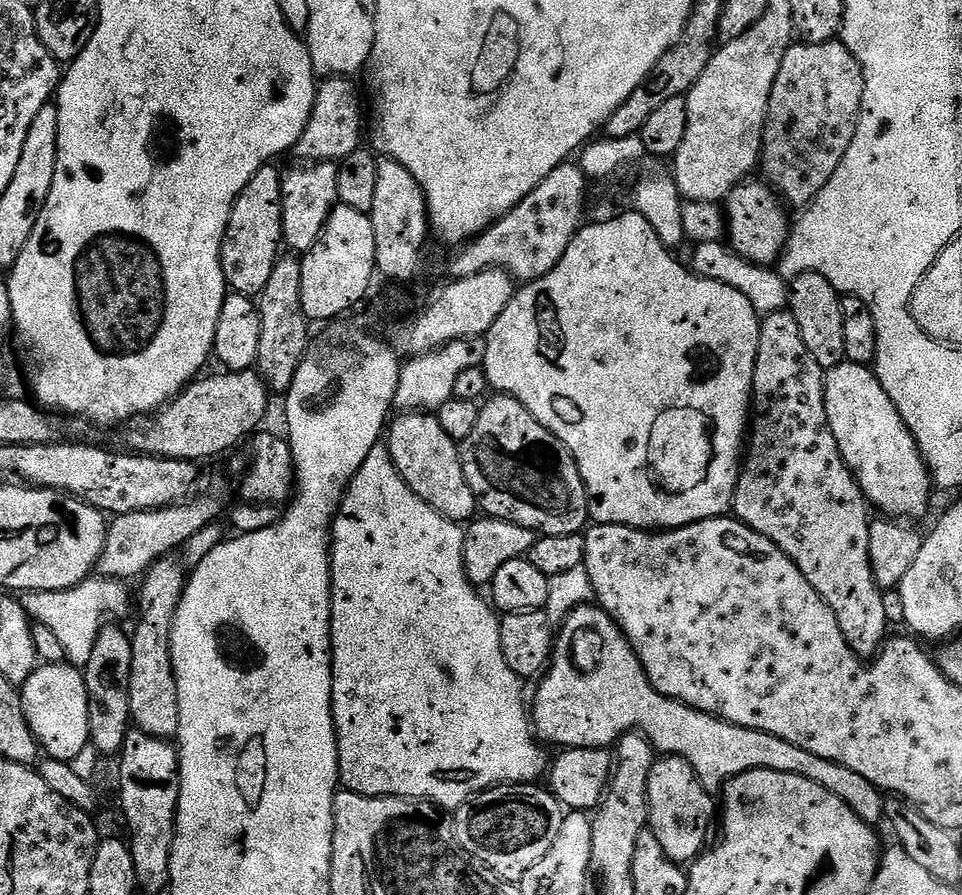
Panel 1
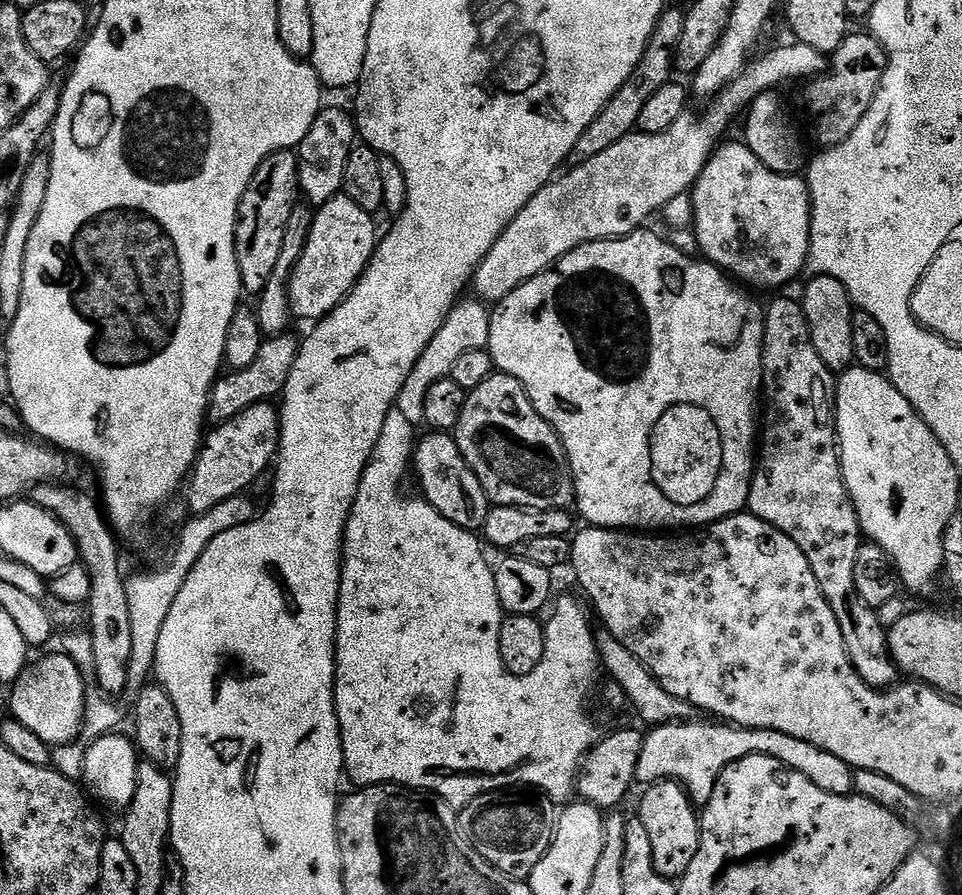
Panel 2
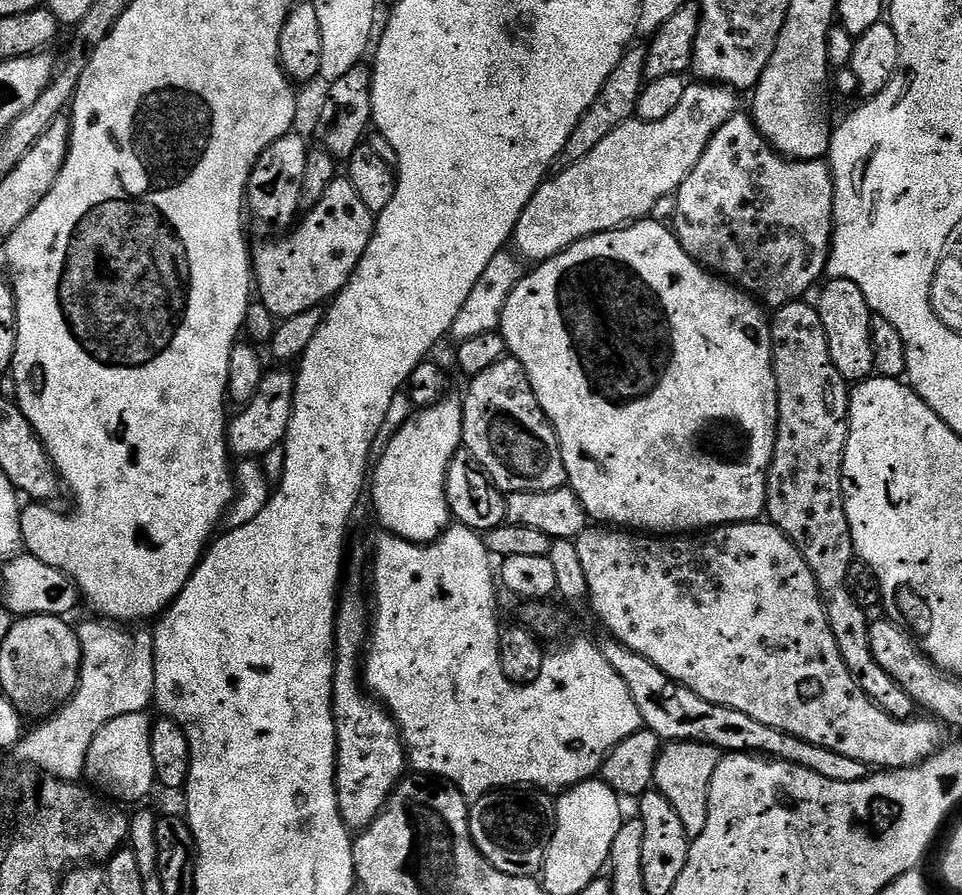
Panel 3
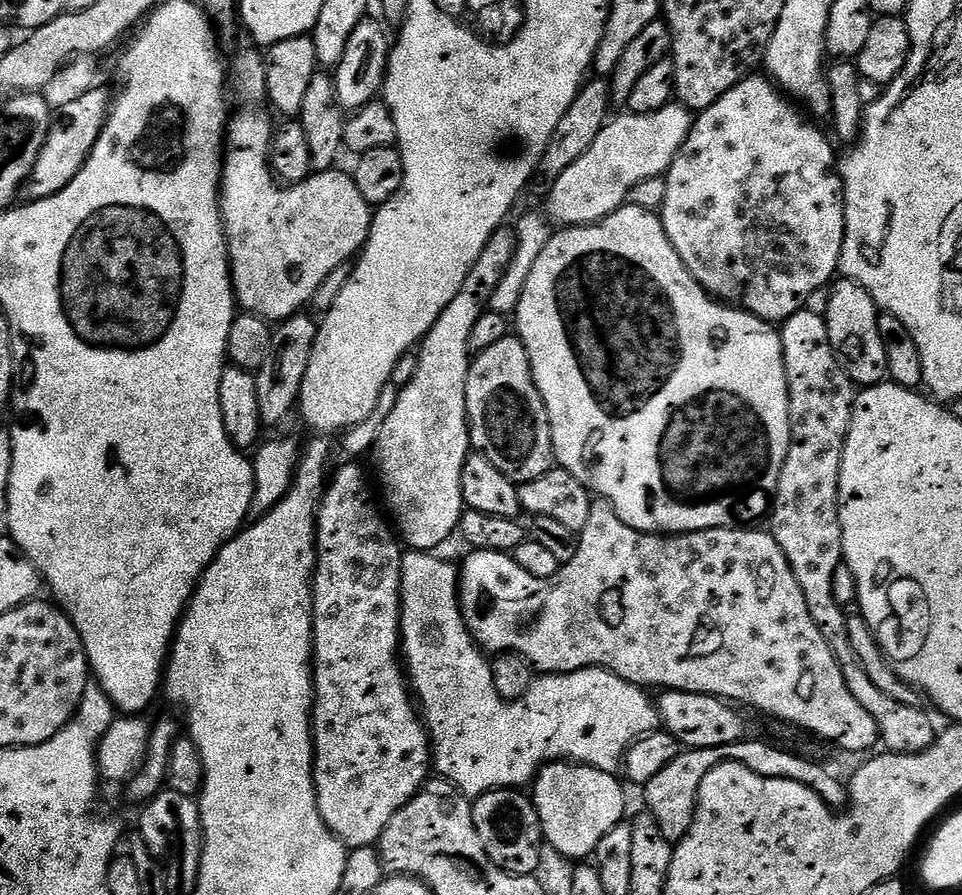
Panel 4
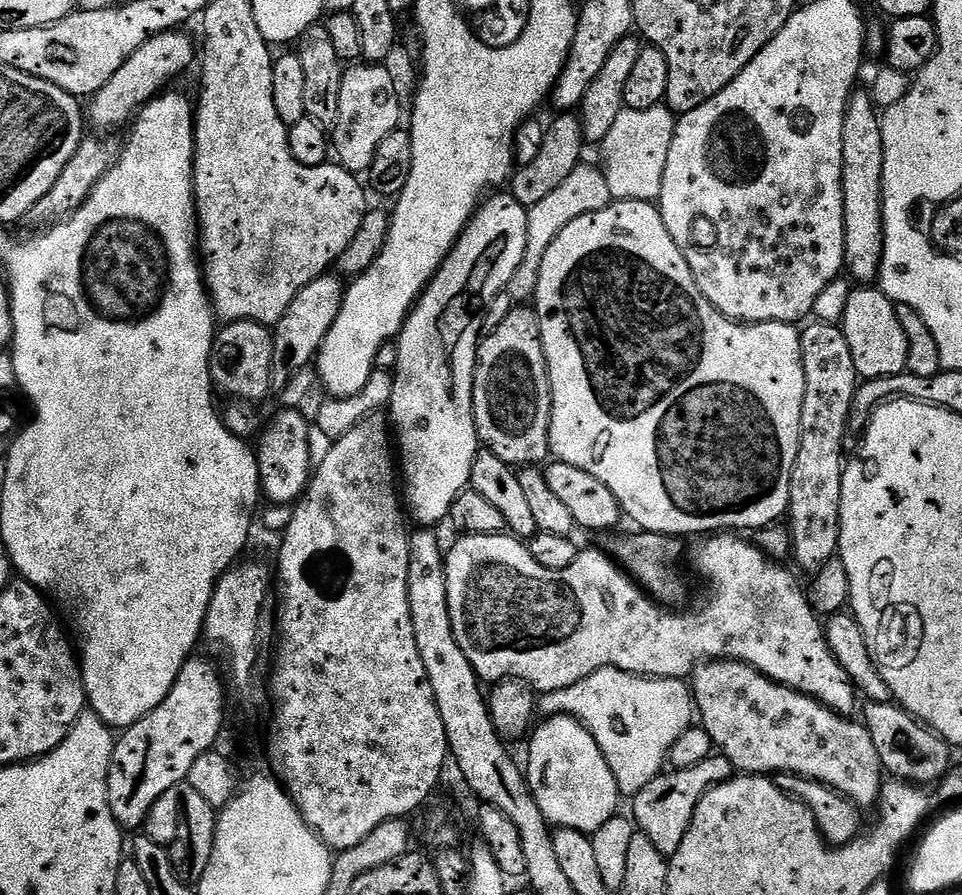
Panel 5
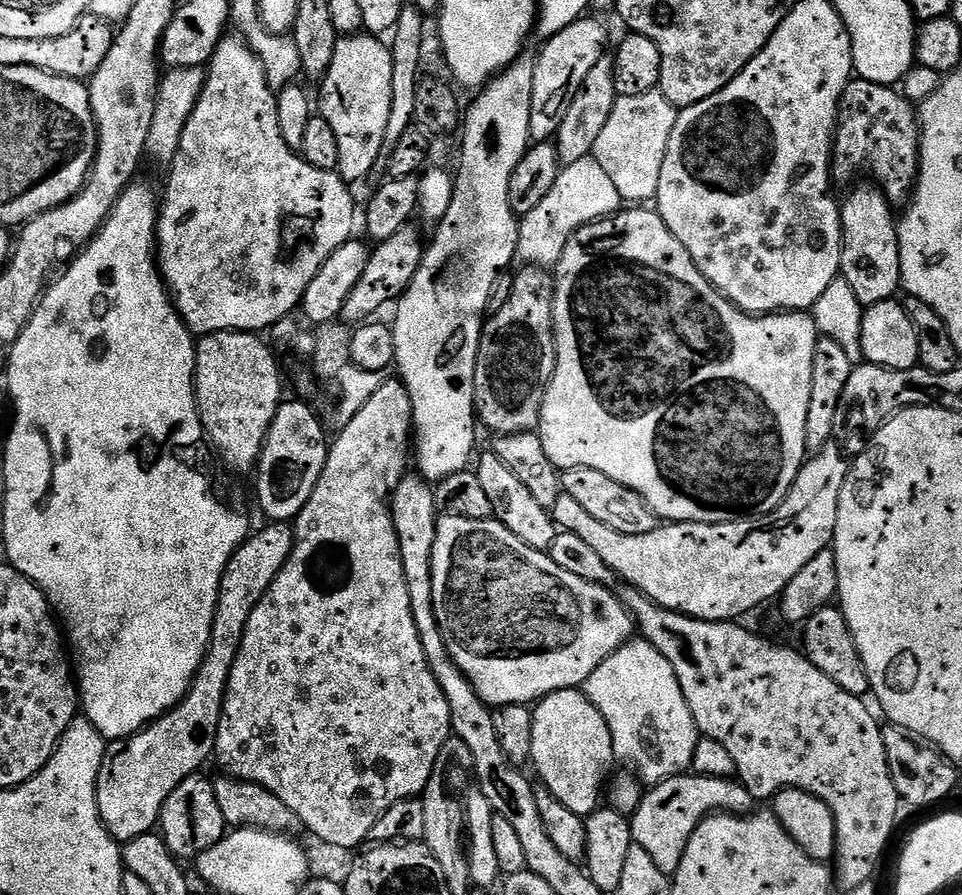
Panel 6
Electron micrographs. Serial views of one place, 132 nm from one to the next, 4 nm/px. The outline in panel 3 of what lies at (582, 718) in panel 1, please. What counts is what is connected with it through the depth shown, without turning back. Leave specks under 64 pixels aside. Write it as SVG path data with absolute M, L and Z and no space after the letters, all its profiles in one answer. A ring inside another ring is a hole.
M673 740L661 747L652 782L655 791L663 794L666 802L670 802L670 806L678 814L682 830L689 838L694 838L702 834L702 830L706 830L710 778L714 778L714 770L718 770L721 755L720 749L693 740Z

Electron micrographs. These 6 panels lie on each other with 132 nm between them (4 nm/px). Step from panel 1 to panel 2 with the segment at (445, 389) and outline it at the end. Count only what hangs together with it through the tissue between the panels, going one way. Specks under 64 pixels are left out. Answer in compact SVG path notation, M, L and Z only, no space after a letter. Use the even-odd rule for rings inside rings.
M464 298L457 303L446 318L446 322L442 322L442 330L438 330L438 334L434 334L434 338L430 338L426 350L422 350L422 358L418 358L418 362L414 362L414 370L410 370L410 378L406 378L406 382L402 382L402 390L398 390L395 408L402 410L402 414L411 424L417 426L424 424L426 394L430 394L430 386L434 386L434 382L449 379L454 365L464 355L470 354L470 350L482 350L488 346L492 312L485 301L479 298L471 299Z

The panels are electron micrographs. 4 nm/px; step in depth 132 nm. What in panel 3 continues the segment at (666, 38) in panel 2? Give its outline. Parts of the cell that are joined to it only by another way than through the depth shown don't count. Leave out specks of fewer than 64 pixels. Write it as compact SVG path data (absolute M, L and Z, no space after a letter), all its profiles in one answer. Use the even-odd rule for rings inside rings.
M629 47L622 62L618 62L618 66L614 66L614 74L610 74L610 78L606 78L606 86L602 86L598 98L594 98L590 110L586 110L586 114L582 114L578 126L574 126L574 134L570 134L570 142L566 142L564 147L563 159L568 164L586 158L586 154L590 154L590 150L594 150L594 146L598 146L598 142L602 142L602 138L606 138L606 134L618 130L618 126L622 126L627 120L635 117L636 103L640 97L640 91L644 89L646 83L644 67L648 53L647 47L636 47Z

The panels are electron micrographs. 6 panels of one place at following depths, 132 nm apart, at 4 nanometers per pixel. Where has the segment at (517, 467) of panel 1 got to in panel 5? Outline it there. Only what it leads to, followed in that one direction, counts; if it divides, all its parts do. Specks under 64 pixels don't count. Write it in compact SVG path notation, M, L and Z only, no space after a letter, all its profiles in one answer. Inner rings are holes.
M513 307L502 326L481 339L476 350L472 409L479 443L487 451L498 454L502 462L540 466L549 459L552 387L540 341L540 323L531 307Z

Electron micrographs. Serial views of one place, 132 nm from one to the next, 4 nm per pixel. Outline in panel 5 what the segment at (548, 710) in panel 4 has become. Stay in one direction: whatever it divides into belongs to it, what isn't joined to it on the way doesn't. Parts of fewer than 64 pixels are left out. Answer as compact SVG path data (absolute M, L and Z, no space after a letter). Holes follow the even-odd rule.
M603 668L574 686L543 693L538 708L545 717L573 716L582 721L610 762L624 798L634 798L665 771L674 742L694 724L694 701L684 680L636 676L617 668Z

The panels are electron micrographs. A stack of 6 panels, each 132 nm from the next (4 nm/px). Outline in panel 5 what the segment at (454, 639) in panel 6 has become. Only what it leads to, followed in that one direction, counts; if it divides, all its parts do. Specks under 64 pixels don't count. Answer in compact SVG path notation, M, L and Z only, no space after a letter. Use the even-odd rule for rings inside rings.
M501 534L499 536L466 536L461 535L456 538L446 552L444 565L446 566L446 594L450 598L450 626L454 626L454 638L458 638L458 646L462 646L462 654L470 658L474 666L476 675L484 682L495 682L498 680L524 680L537 693L543 694L562 690L582 682L590 674L594 674L603 668L617 668L623 672L633 672L636 676L650 676L662 680L684 680L691 677L692 673L702 664L710 659L738 660L743 664L749 664L764 676L769 676L771 680L786 686L795 688L796 691L812 696L820 704L833 708L840 716L851 717L852 711L856 708L858 693L852 681L848 679L846 670L838 666L834 654L824 637L824 624L821 617L816 615L816 611L810 606L808 593L800 584L784 569L783 563L777 562L772 557L766 555L755 543L743 540L740 534L712 534L707 537L705 544L700 544L693 554L692 560L696 563L696 572L708 583L708 600L701 602L697 608L692 608L689 612L680 612L675 616L675 611L661 606L653 600L607 551L599 552L596 548L588 548L577 551L574 562L562 570L550 570L542 566L542 562L537 562L534 554L530 554L527 543L523 539L511 534Z

